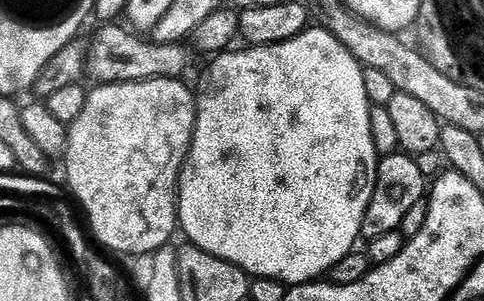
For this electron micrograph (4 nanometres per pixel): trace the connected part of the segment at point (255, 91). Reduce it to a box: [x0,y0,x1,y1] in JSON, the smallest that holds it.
[178,25,378,285]

